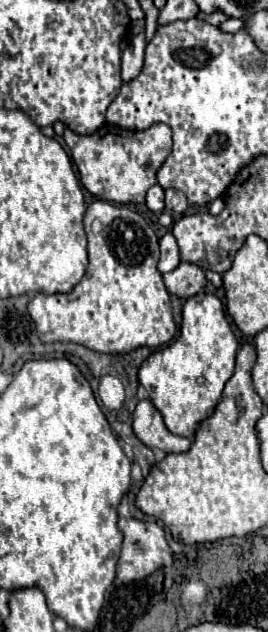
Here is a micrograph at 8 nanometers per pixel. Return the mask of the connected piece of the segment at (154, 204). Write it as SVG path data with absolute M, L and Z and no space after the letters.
M154 185L146 195L146 207L154 213L160 213L164 209L164 189L160 185Z

